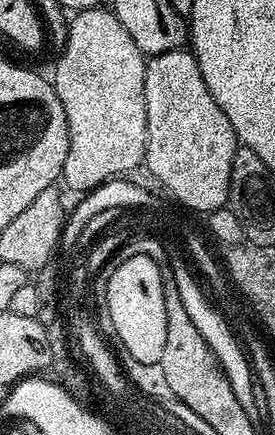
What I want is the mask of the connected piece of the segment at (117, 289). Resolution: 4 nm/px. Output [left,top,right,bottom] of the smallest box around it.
[105,252,166,364]

